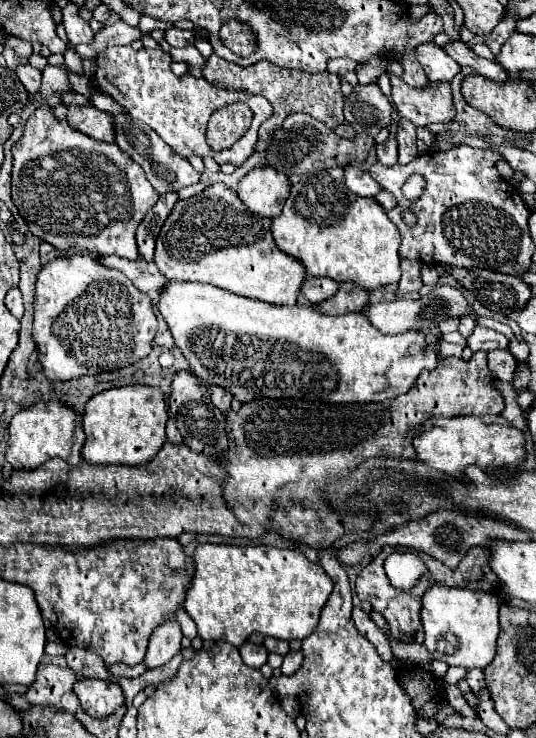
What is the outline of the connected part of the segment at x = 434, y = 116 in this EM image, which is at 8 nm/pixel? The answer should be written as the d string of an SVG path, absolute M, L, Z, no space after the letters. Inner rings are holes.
M390 76L392 104L396 112L408 118L414 126L428 126L432 122L452 122L456 110L452 106L452 90L446 82L430 82L428 90L406 86L402 78Z

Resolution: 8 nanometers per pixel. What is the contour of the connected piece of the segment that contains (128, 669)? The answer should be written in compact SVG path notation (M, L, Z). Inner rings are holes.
M140 662L140 664L136 664L136 666L116 664L116 666L108 666L108 668L110 668L110 672L112 672L114 676L124 676L124 678L138 678L138 676L142 676L142 674L148 670L148 666L146 666L144 662Z

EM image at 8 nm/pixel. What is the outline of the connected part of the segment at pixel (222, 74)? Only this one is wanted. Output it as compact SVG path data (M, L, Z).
M212 54L208 58L206 66L202 68L202 74L214 86L228 88L228 90L246 90L246 92L252 92L252 94L262 94L272 102L274 114L272 114L272 118L266 120L266 124L260 126L255 152L266 150L266 147L270 144L272 132L276 128L280 128L284 118L290 116L292 112L310 114L312 118L324 122L328 128L336 128L336 126L340 126L344 122L344 116L342 116L344 96L342 96L340 80L338 80L336 74L330 74L330 72L310 74L310 72L286 70L286 68L274 66L274 64L266 62L266 60L260 60L260 62L252 64L252 66L248 66L248 68L244 68L244 66L234 64L234 62L226 62L224 58L220 58L216 54Z

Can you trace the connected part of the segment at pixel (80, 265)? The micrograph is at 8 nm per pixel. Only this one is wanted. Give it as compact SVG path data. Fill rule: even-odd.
M62 256L48 262L38 274L34 300L34 340L38 342L40 362L50 380L98 376L130 366L150 354L156 330L158 320L148 294L132 286L132 282L126 276L122 276L122 272L98 266L98 262L94 262L92 256Z

